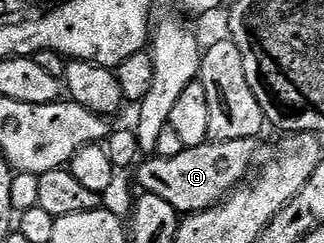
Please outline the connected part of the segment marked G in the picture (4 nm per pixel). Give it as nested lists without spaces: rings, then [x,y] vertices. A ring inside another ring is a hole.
[[[251,139],[223,141],[222,143],[210,141],[198,147],[186,147],[183,153],[179,153],[179,157],[167,157],[166,159],[149,157],[136,164],[137,183],[144,194],[163,197],[163,201],[167,201],[167,205],[171,205],[179,213],[206,211],[208,207],[216,207],[230,191],[246,182],[245,174],[248,173],[249,166],[253,163],[253,146],[255,143]]]

